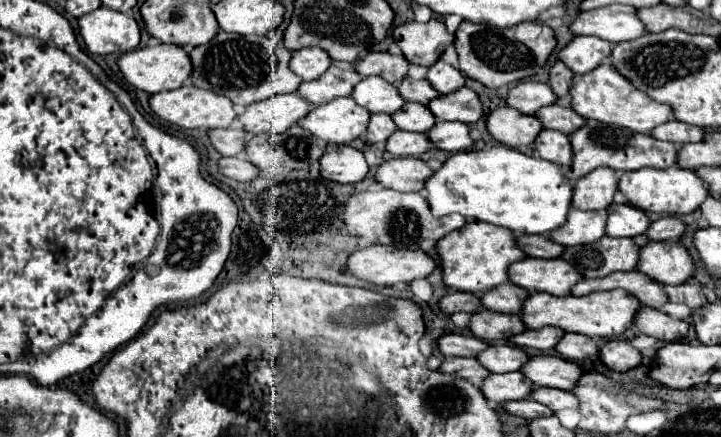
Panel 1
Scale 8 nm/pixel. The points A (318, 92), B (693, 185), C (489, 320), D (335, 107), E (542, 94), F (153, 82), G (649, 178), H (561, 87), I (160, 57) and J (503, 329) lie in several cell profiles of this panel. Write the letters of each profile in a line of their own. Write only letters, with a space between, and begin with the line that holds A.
A
B G
C J
D
E
F I
H

